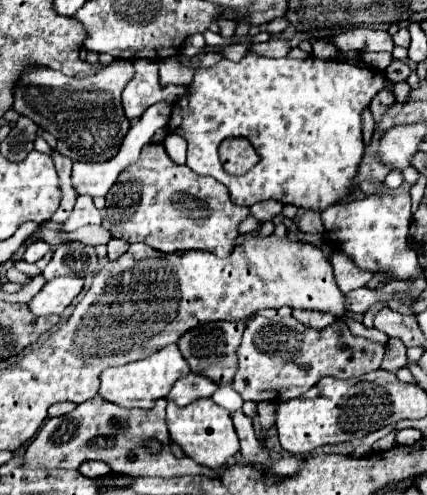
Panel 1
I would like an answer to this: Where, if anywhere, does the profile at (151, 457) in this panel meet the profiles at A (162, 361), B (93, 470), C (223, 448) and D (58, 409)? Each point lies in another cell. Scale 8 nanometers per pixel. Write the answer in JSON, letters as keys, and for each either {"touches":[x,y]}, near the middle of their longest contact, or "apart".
{"A":{"touches":[129,408]},"B":{"touches":[96,460]},"C":{"touches":[165,421]},"D":{"touches":[64,416]}}

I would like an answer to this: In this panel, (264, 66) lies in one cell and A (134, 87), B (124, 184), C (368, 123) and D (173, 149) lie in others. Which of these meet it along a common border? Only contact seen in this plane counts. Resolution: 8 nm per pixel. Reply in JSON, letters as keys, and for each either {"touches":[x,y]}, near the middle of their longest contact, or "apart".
{"A":{"touches":[179,96]},"B":{"touches":[217,181]},"C":{"touches":[361,126]},"D":{"touches":[186,144]}}

